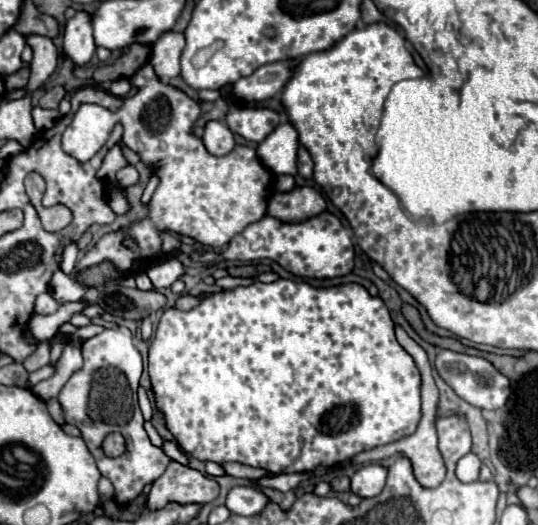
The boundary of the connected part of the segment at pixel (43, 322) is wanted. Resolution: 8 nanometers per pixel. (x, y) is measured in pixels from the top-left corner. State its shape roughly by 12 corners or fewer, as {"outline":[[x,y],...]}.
{"outline":[[84,299],[60,305],[54,315],[32,315],[28,327],[38,341],[54,337],[72,313],[84,311]]}

